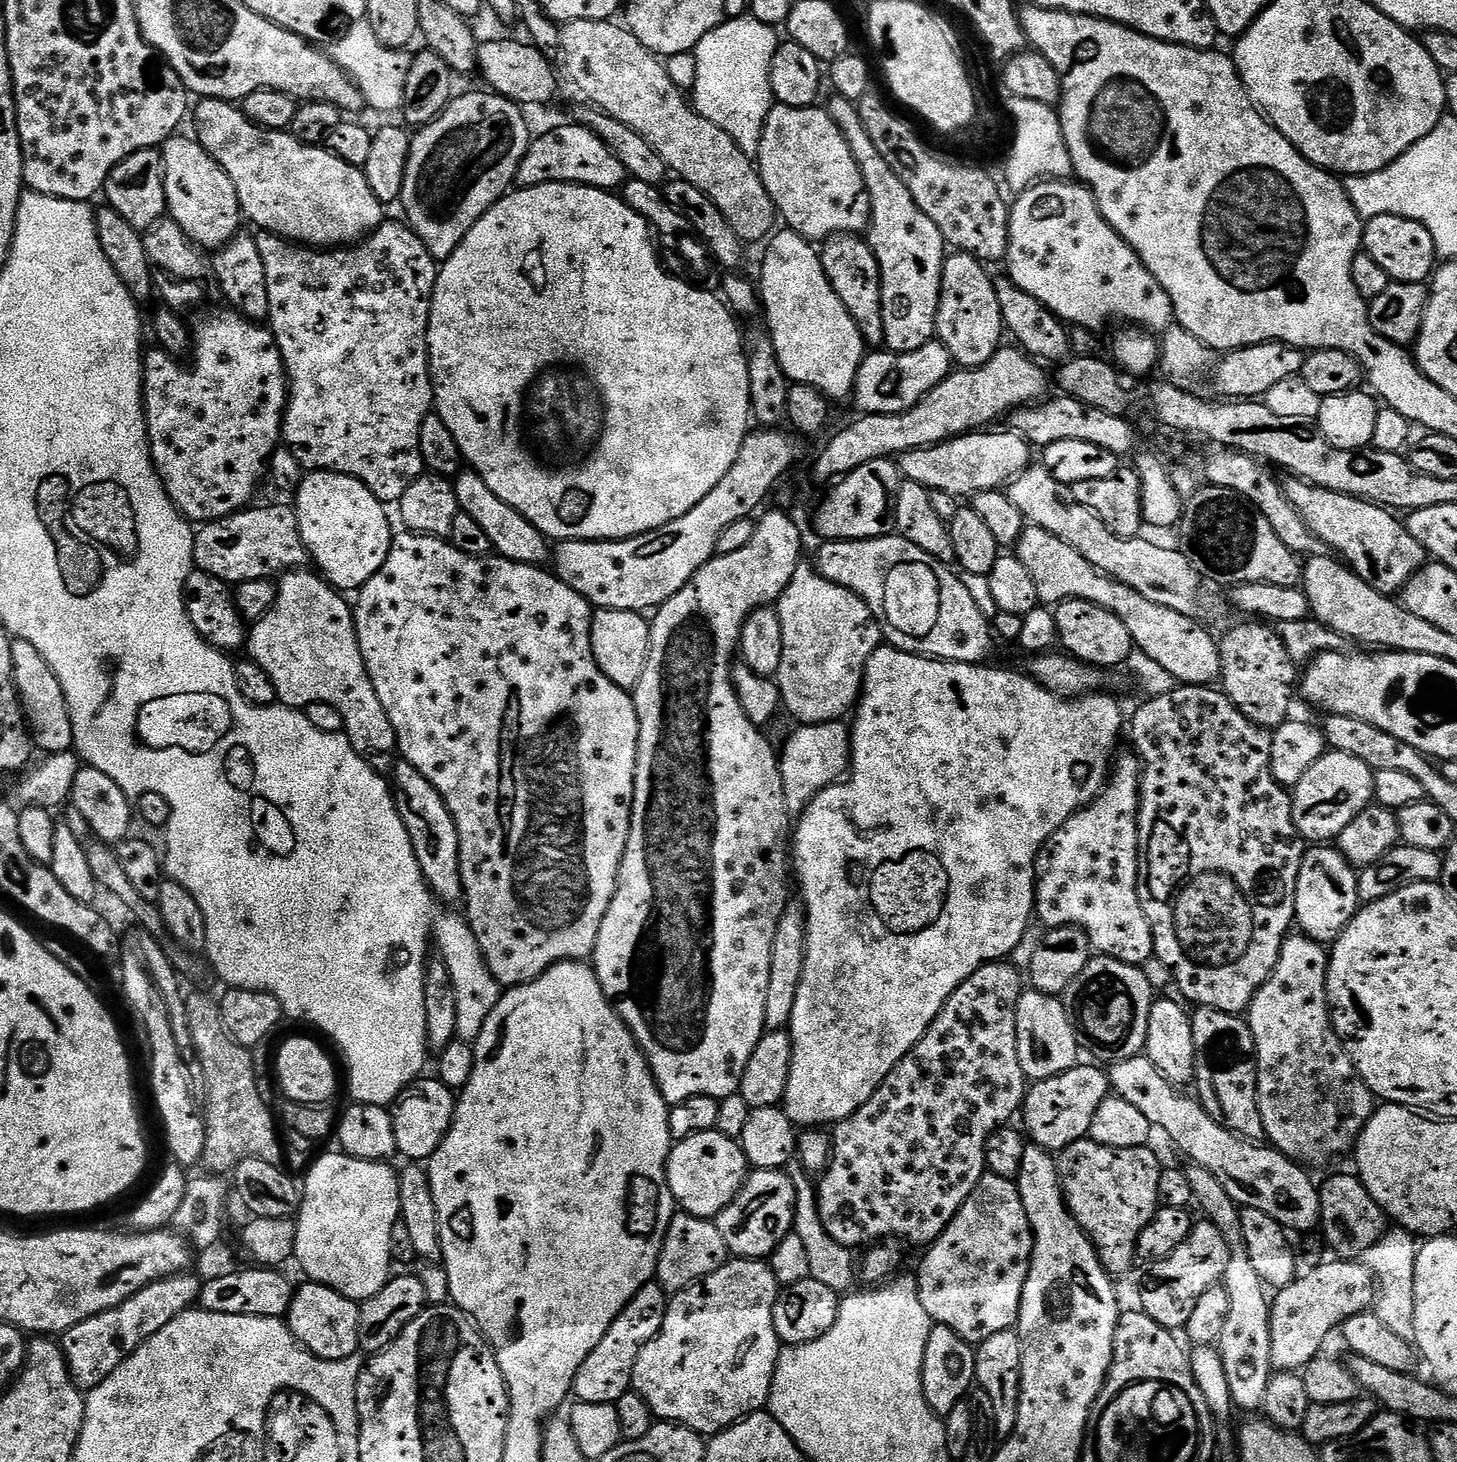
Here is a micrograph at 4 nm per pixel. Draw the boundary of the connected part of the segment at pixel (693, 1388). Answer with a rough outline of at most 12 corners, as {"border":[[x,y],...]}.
{"border":[[764,1260],[669,1299],[631,1391],[705,1438],[761,1411],[782,1345]]}

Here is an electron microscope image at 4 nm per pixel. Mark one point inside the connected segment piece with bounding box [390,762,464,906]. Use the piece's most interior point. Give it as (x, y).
(423, 811)

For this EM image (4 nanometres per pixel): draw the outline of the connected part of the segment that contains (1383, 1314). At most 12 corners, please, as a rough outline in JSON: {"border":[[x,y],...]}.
{"border":[[1396,1226],[1366,1250],[1374,1311],[1398,1338],[1416,1338],[1417,1237]]}

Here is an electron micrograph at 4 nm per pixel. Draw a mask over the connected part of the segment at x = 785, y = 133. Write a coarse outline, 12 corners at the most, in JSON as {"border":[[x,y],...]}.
{"border":[[776,104],[758,171],[809,242],[872,223],[870,194],[823,107]]}

